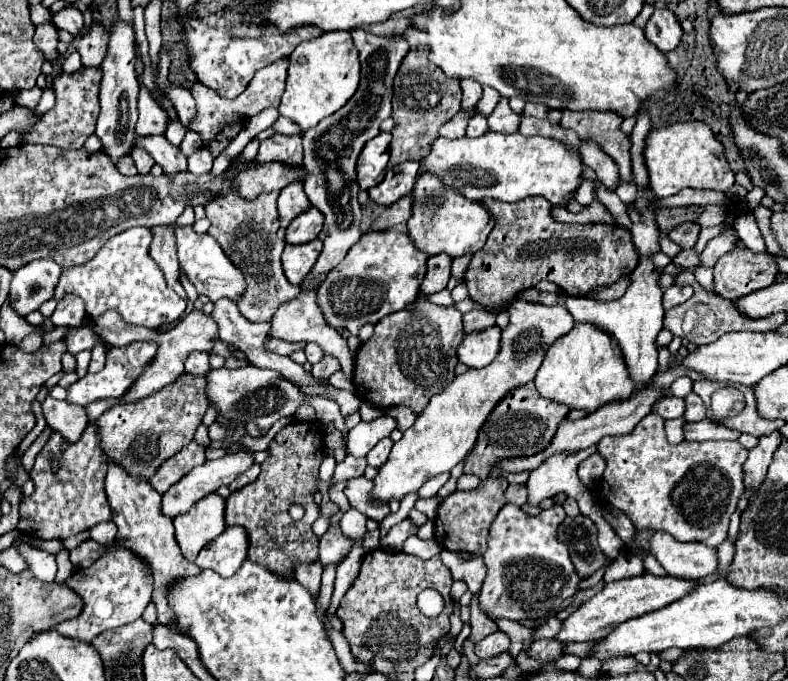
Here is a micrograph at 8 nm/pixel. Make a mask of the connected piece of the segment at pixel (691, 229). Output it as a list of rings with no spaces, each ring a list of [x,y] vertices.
[[[682,223],[676,229],[672,229],[668,237],[674,243],[682,245],[684,249],[692,249],[696,245],[696,241],[698,241],[698,233],[700,233],[700,225],[696,225],[696,223]]]

